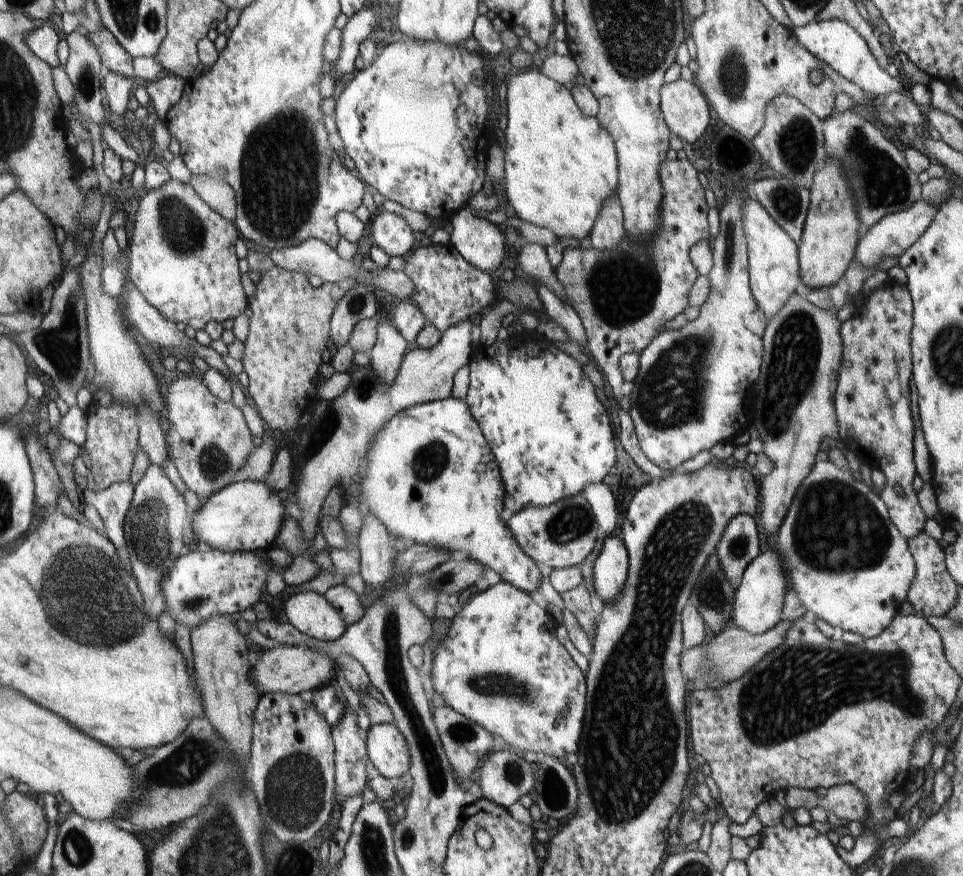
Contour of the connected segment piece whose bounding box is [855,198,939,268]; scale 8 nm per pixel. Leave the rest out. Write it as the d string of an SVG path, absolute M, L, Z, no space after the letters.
M921 198L914 206L906 209L903 213L886 215L881 218L867 230L864 238L858 241L855 248L856 264L864 266L864 268L874 268L888 256L896 256L896 258L902 256L902 253L906 252L927 231L938 208L939 206L934 207Z

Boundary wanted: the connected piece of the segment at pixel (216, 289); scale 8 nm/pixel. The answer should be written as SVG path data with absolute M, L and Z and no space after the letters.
M170 179L157 189L148 191L140 202L132 230L131 248L127 250L127 276L166 320L174 324L182 322L197 331L204 330L208 322L222 323L228 318L238 318L248 308L234 246L239 238L236 225L212 210L190 183Z

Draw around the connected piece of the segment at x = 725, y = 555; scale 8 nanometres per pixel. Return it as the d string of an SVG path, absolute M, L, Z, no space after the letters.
M736 515L726 525L715 548L726 580L736 590L746 567L761 553L758 526L748 515Z

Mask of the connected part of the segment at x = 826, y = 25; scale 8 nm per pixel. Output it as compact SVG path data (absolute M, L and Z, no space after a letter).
M830 19L817 23L814 20L803 27L794 27L792 30L798 42L810 54L813 54L817 59L824 60L840 76L853 82L862 91L869 92L872 97L880 96L880 94L908 92L900 78L892 77L880 68L874 55L870 52L865 38L862 38L847 22Z

